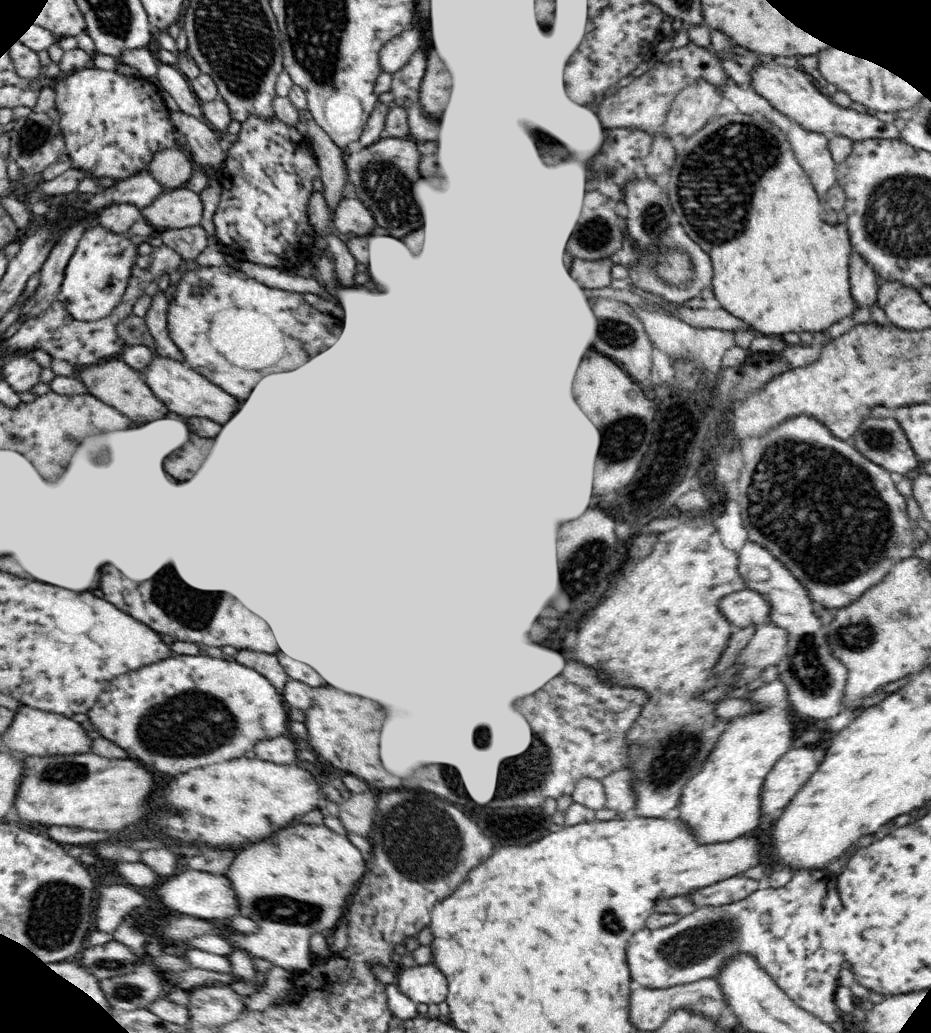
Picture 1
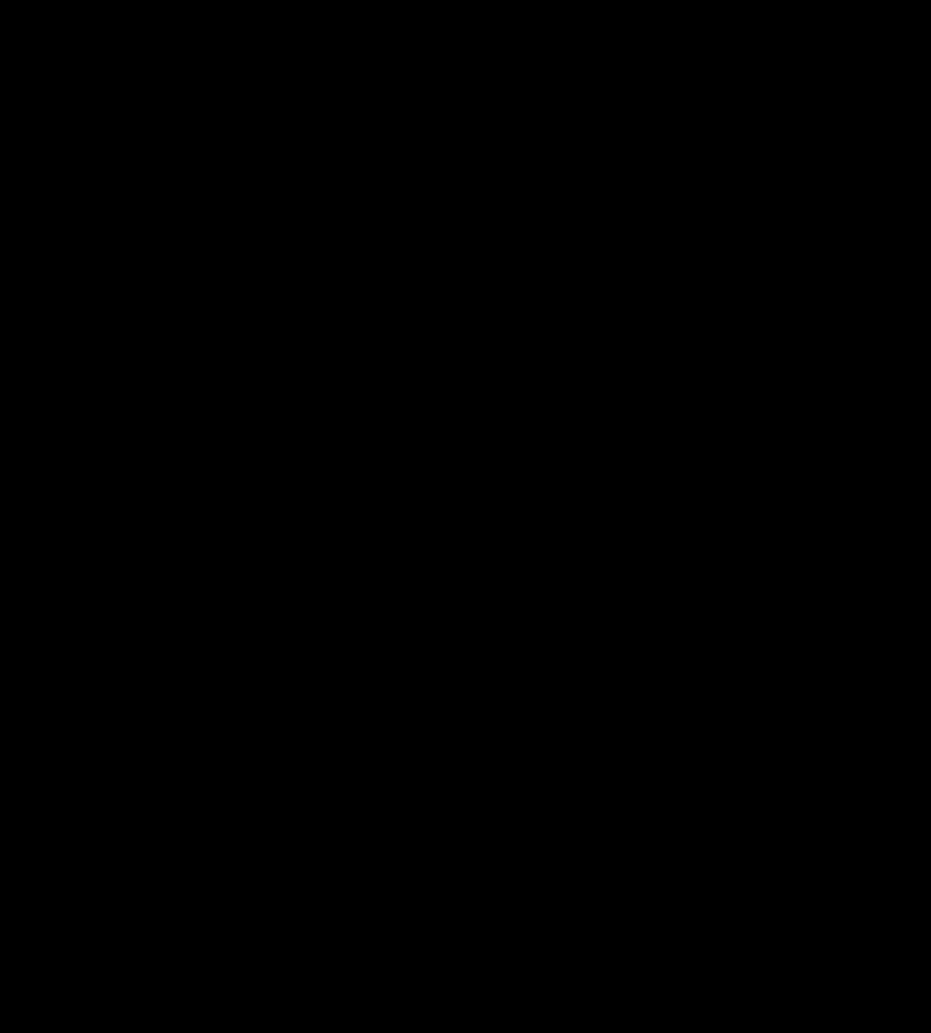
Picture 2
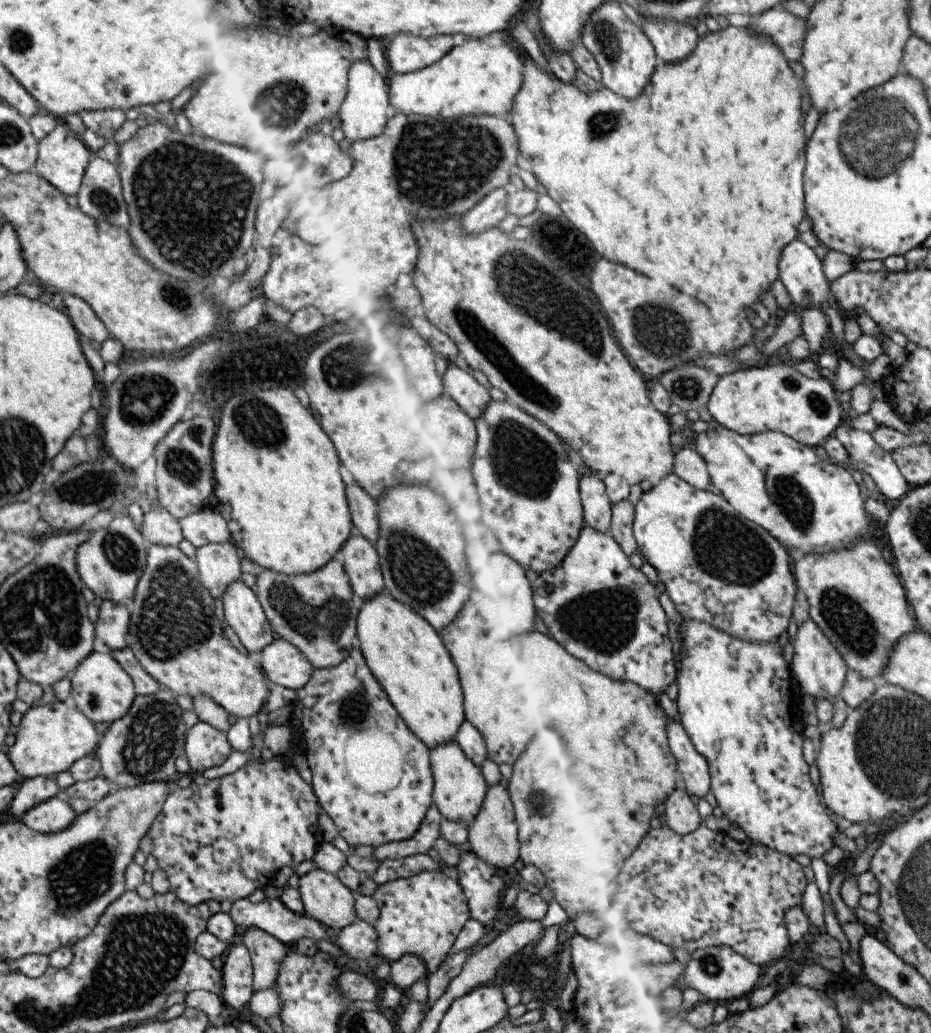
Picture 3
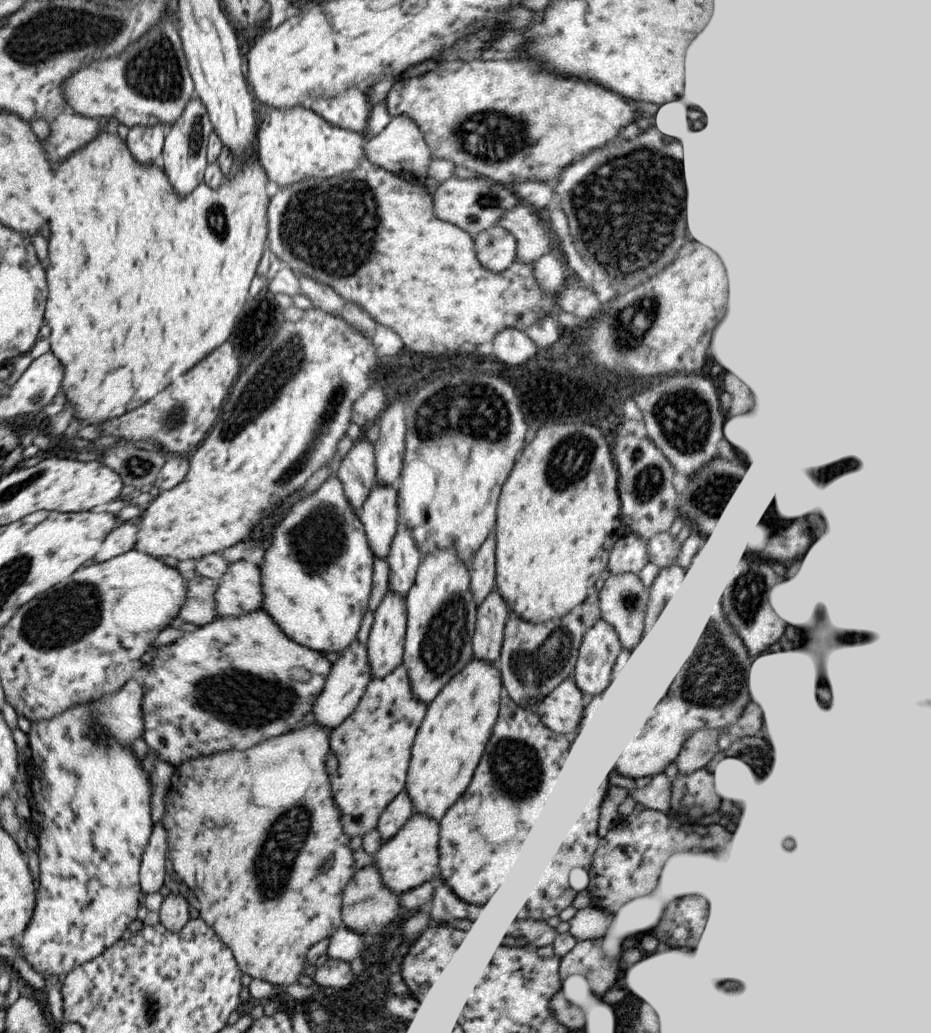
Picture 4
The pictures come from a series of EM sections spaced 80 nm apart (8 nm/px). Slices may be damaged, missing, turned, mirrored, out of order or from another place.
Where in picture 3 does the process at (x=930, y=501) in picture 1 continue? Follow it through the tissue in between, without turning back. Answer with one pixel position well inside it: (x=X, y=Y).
(x=106, y=123)

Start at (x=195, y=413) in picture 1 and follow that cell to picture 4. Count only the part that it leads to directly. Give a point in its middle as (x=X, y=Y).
(x=408, y=858)

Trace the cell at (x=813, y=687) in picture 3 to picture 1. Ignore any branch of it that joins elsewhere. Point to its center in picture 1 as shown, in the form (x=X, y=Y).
(x=31, y=732)

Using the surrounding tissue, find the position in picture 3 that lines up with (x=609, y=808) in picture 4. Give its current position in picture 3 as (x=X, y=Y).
(x=293, y=746)

